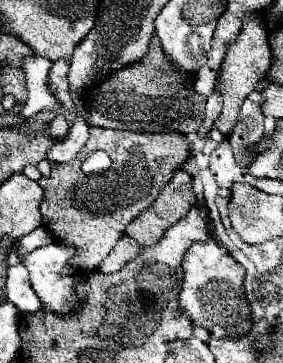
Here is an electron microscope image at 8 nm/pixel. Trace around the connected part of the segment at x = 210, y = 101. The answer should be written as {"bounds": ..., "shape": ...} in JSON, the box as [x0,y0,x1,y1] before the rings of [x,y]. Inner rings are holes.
{"bounds":[205,75,221,133],"shape":[[[217,75],[217,81],[215,81],[215,89],[213,93],[207,97],[207,109],[205,109],[205,131],[209,133],[217,121],[217,117],[221,115],[221,95],[219,95],[219,75]]]}

